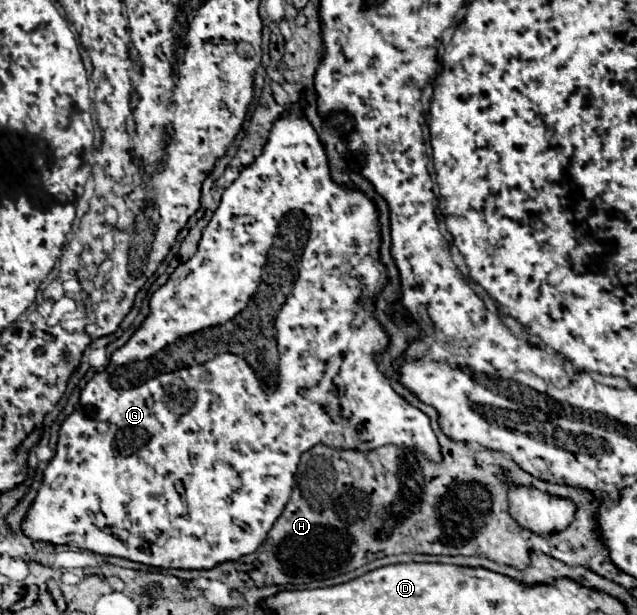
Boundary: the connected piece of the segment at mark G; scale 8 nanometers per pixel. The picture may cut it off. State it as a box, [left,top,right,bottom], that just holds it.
[21,100,443,570]

